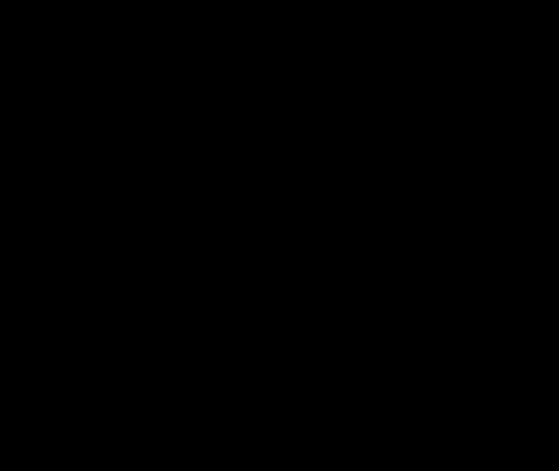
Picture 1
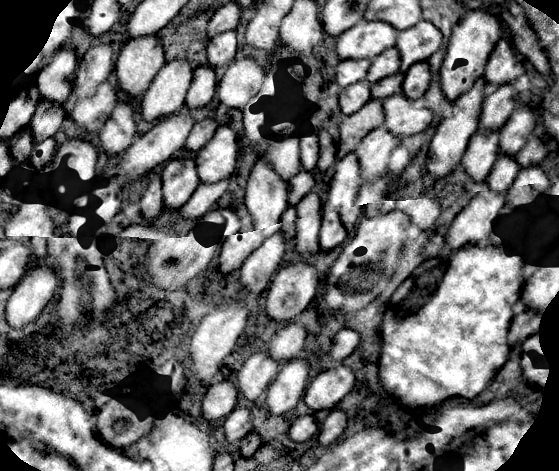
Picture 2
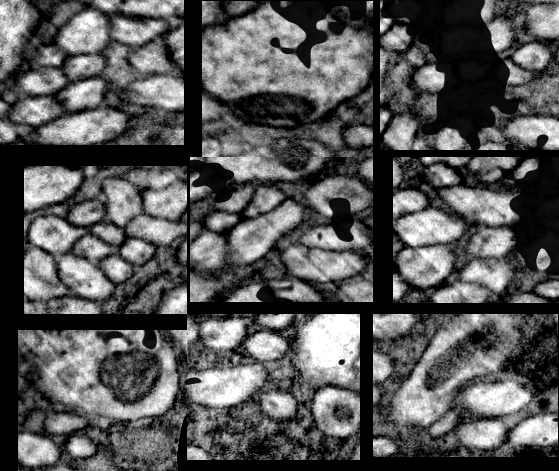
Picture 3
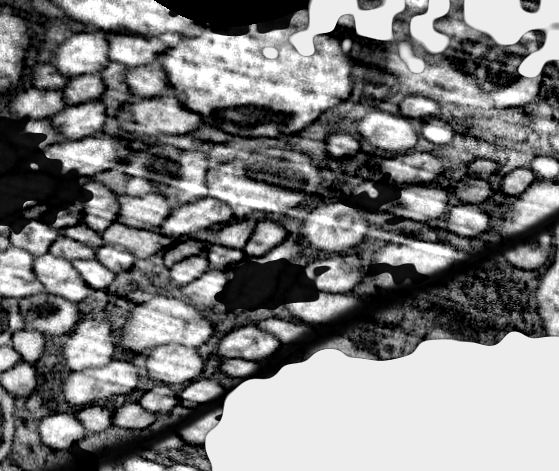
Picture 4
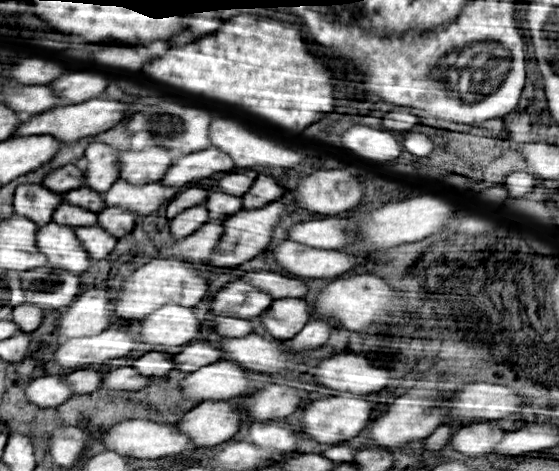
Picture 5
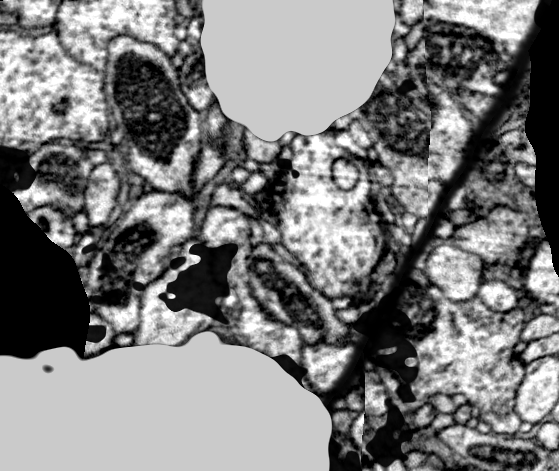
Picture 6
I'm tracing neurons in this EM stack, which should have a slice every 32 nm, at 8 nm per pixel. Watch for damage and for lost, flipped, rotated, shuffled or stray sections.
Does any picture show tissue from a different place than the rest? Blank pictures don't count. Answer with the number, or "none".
6

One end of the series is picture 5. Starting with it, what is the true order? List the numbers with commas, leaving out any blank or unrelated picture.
5, 4, 2, 3

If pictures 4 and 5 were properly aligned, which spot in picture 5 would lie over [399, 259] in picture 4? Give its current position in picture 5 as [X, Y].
[397, 217]

